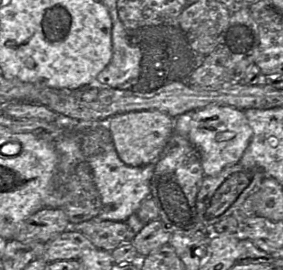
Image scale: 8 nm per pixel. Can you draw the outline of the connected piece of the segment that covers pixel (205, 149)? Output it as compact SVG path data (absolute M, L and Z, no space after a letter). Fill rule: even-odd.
M212 104L195 110L188 133L188 140L196 149L205 176L214 176L226 167L239 162L246 150L252 130L244 110L228 105Z

